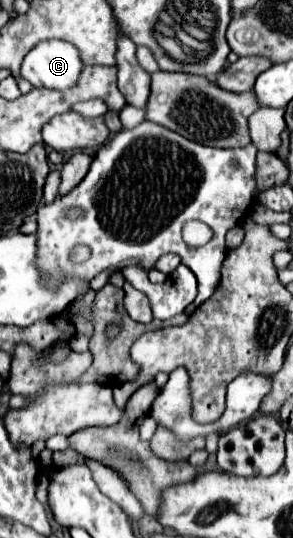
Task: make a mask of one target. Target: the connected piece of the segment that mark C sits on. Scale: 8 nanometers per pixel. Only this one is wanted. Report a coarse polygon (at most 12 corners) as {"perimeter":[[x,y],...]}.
{"perimeter":[[65,41],[35,45],[21,63],[33,87],[69,89],[83,63]]}

